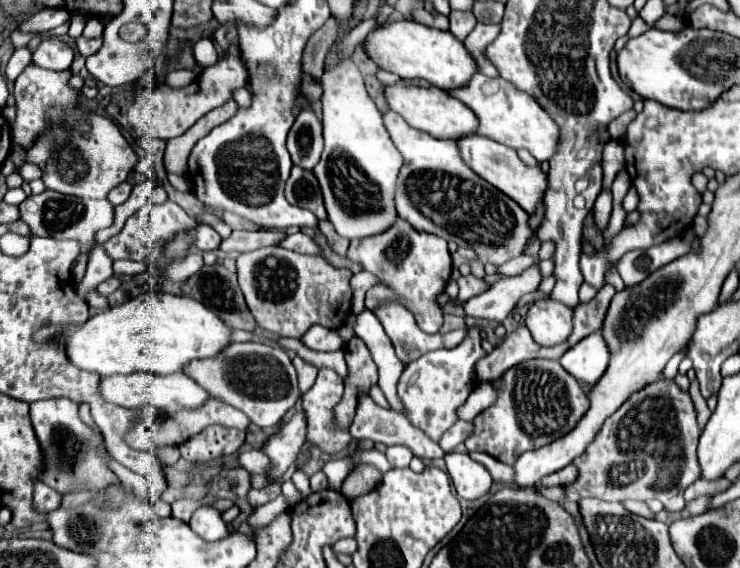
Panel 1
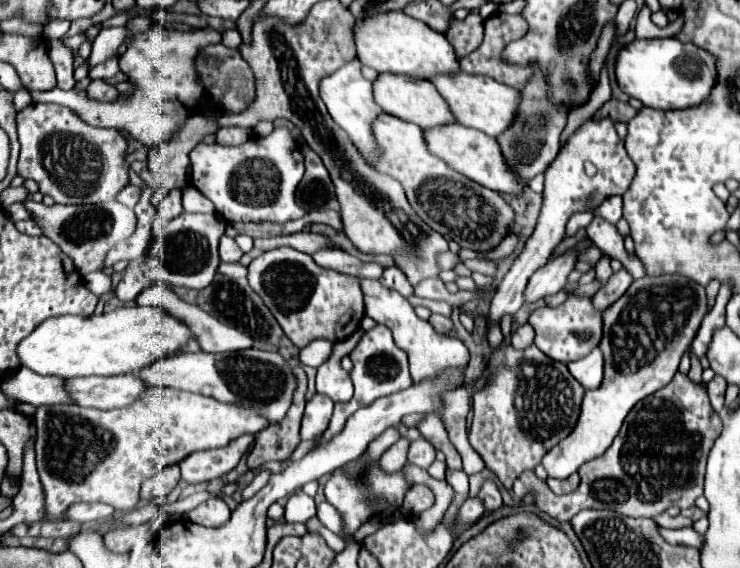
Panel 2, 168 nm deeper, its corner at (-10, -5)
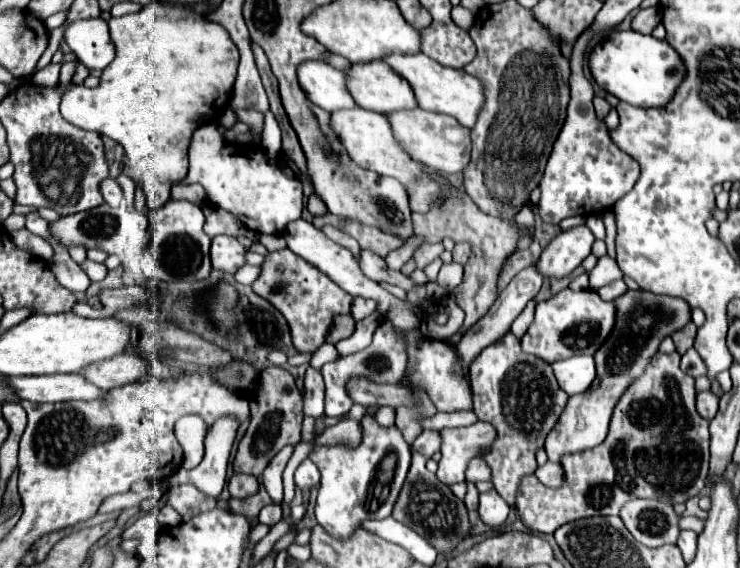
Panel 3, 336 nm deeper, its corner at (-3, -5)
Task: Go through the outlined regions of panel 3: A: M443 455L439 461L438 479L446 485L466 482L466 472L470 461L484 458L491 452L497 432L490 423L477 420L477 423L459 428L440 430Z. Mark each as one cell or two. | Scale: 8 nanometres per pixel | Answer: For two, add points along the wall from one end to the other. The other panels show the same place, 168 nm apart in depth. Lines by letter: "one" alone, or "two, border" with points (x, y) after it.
A: one

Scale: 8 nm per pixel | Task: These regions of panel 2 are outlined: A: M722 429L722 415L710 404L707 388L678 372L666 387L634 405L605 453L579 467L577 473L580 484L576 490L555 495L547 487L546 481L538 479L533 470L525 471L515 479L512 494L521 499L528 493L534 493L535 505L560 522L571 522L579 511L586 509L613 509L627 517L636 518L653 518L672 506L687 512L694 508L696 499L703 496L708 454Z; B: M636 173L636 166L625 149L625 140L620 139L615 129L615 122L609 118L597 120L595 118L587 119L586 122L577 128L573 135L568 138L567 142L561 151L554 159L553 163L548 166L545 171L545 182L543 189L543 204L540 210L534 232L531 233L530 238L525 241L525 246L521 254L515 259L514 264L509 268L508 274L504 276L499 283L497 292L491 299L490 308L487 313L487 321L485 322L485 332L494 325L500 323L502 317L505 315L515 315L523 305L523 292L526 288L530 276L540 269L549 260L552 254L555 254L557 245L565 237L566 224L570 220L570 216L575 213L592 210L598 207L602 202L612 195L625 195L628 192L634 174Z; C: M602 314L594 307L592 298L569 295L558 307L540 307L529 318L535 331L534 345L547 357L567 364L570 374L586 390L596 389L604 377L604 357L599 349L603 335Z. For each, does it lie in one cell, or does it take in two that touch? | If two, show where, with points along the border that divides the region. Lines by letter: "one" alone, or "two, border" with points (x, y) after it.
A: one
B: one
C: two, border (598, 347), (592, 348), (584, 356), (571, 360), (567, 364)

